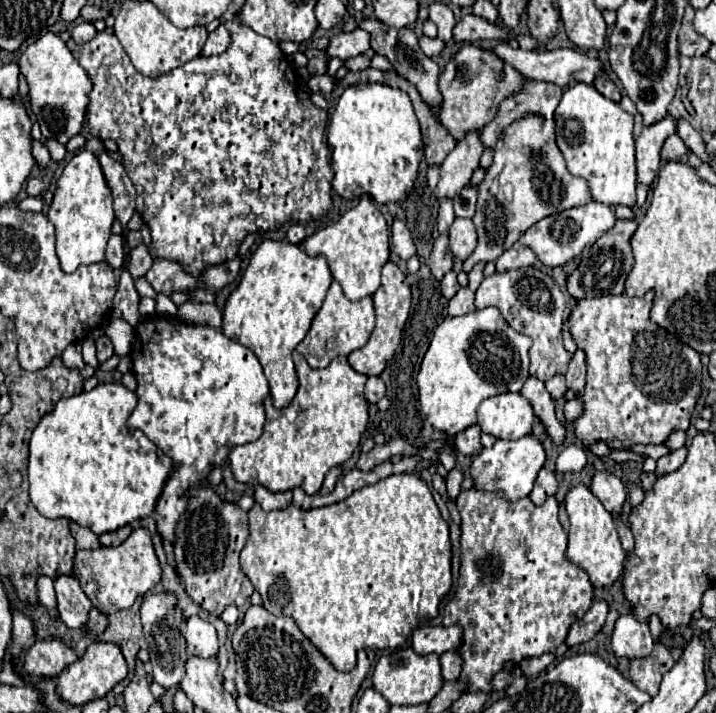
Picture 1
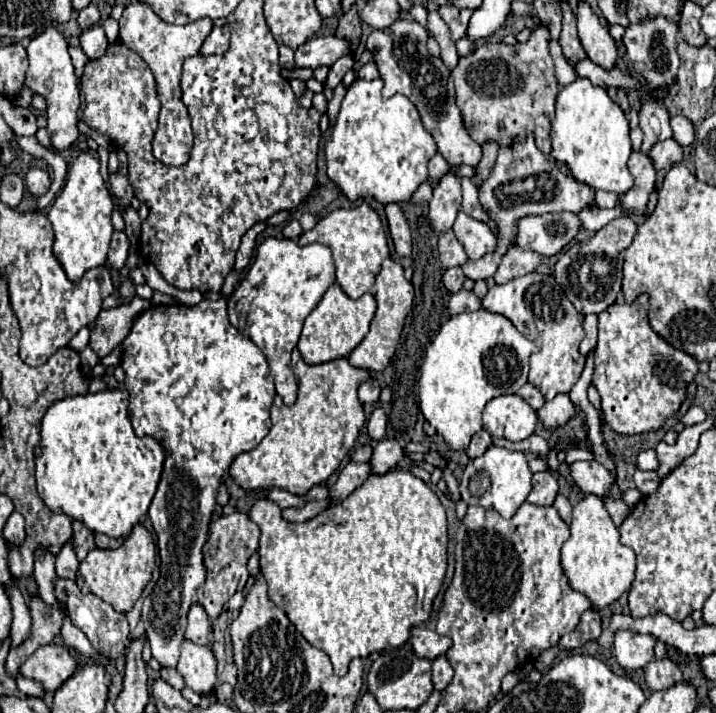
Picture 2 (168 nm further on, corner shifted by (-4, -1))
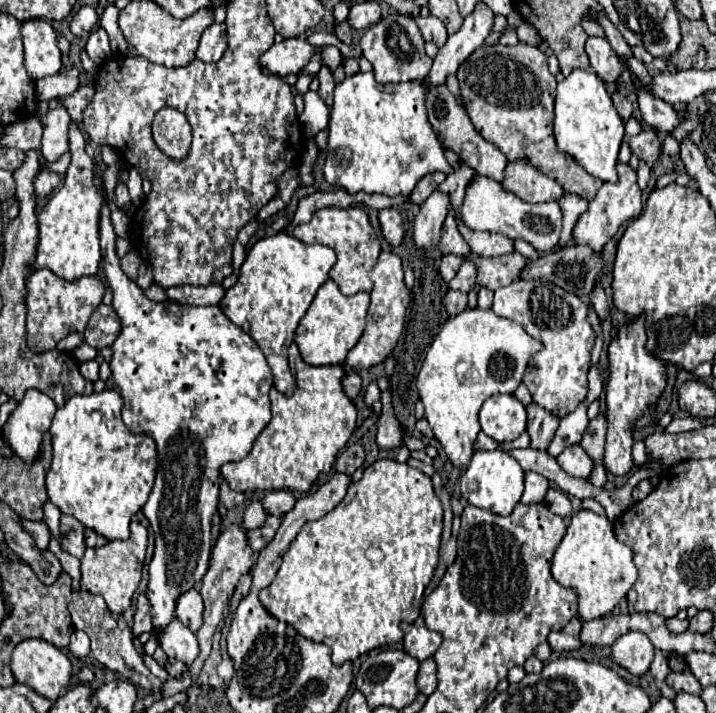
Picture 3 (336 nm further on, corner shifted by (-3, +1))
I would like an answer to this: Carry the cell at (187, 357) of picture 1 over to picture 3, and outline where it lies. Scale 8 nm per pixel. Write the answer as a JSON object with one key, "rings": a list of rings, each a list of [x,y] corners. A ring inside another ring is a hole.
{"rings":[[[104,203],[100,215],[100,249],[104,259],[106,279],[114,291],[112,307],[120,317],[122,331],[112,345],[112,379],[120,387],[124,397],[122,419],[132,433],[144,433],[156,441],[158,469],[152,493],[142,507],[146,519],[154,531],[154,557],[150,561],[148,601],[152,613],[154,631],[164,631],[176,617],[176,601],[182,593],[196,587],[196,583],[208,571],[210,547],[212,547],[212,517],[218,507],[220,467],[228,461],[244,459],[256,437],[270,421],[268,391],[272,387],[272,371],[258,343],[236,327],[222,313],[218,305],[194,307],[174,301],[150,301],[136,281],[128,279],[120,269],[120,259],[114,251],[116,233],[110,223],[110,211]]]}

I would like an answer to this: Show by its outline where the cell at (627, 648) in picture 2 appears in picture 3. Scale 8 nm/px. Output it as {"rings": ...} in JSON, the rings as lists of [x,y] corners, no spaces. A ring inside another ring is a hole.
{"rings":[[[630,631],[612,645],[612,659],[638,677],[648,671],[652,657],[654,657],[654,645],[640,631]]]}

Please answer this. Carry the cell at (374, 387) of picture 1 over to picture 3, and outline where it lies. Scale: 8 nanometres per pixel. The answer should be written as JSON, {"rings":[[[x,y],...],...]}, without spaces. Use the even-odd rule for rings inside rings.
{"rings":[[[354,371],[346,373],[346,377],[344,377],[342,385],[344,385],[344,393],[346,393],[350,399],[358,397],[358,393],[362,391],[362,379],[360,379],[360,375],[358,375],[358,373],[354,373]]]}

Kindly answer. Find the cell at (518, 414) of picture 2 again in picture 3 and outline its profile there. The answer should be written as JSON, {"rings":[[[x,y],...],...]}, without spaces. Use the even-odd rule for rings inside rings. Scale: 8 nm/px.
{"rings":[[[492,395],[480,409],[482,431],[498,443],[520,437],[526,423],[526,407],[514,395]]]}

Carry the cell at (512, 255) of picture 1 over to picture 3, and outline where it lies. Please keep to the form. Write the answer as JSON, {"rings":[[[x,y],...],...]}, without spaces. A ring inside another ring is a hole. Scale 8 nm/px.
{"rings":[[[512,251],[512,253],[506,253],[504,257],[490,257],[490,259],[484,259],[484,257],[476,257],[476,255],[468,255],[470,259],[476,261],[476,265],[480,265],[478,269],[478,283],[496,291],[498,287],[504,287],[504,285],[510,285],[514,279],[520,277],[522,269],[528,265],[528,257],[524,257],[522,253],[518,251]]]}

